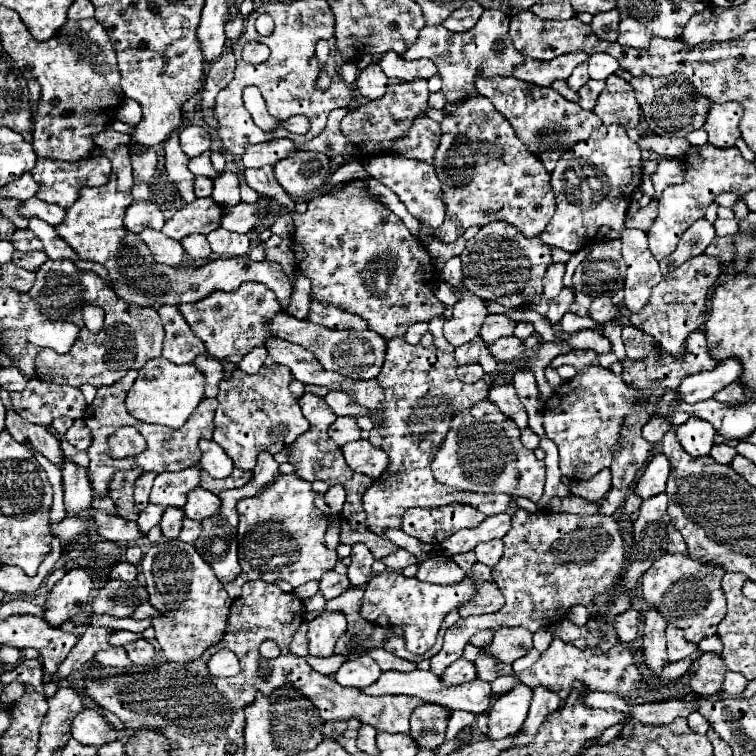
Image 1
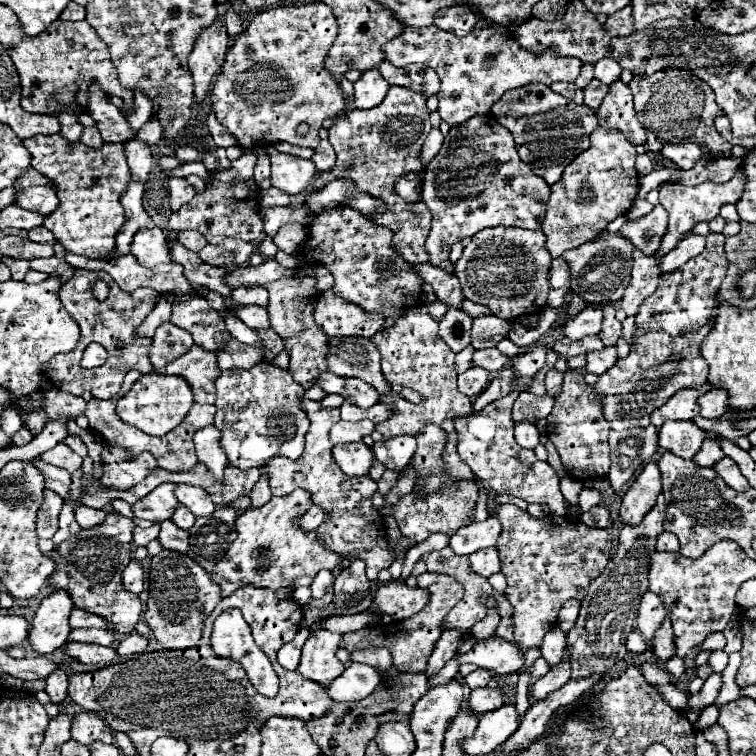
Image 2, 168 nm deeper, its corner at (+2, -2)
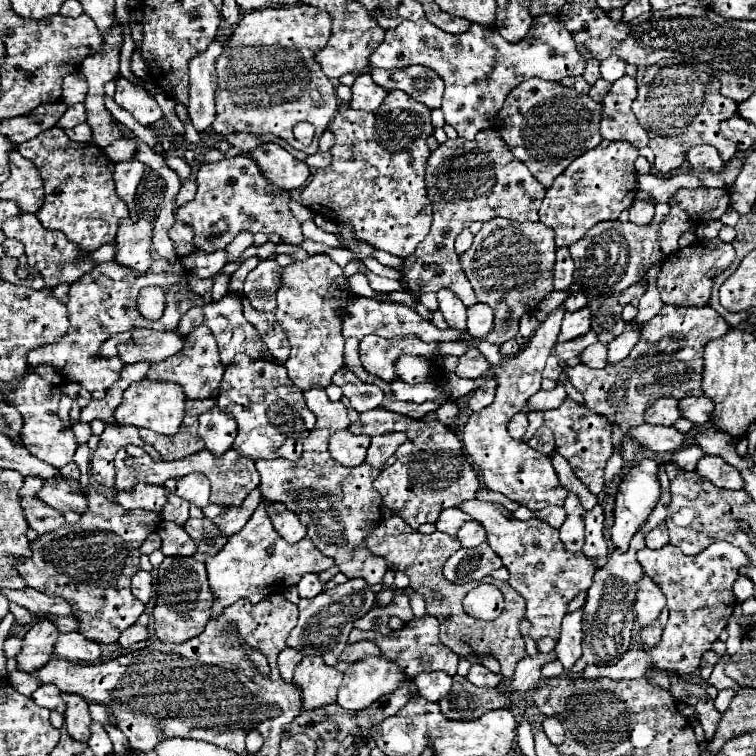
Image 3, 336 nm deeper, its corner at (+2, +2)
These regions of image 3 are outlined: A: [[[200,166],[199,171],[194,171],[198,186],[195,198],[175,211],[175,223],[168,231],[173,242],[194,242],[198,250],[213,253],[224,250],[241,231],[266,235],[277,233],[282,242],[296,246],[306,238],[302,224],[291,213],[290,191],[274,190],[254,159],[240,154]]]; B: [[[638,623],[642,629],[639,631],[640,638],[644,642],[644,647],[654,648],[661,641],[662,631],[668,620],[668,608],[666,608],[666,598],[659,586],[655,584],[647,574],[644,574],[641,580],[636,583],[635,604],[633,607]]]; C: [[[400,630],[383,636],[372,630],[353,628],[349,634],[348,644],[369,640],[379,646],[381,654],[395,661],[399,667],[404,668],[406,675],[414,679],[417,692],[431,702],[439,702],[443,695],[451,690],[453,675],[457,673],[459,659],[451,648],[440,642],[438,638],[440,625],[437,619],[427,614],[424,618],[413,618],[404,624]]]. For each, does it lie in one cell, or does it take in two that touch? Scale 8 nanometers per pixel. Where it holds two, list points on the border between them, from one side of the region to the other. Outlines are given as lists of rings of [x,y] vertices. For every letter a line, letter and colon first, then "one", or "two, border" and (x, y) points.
A: two, border (176, 220), (186, 222), (191, 227), (194, 241)
B: two, border (665, 608), (660, 611), (653, 622), (642, 628)
C: two, border (414, 678), (420, 672), (439, 669), (451, 678)

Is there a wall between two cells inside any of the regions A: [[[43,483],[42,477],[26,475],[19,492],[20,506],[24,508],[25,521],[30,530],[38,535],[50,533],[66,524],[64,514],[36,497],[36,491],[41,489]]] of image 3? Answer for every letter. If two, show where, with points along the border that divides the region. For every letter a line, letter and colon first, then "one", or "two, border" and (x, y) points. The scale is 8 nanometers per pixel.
A: one

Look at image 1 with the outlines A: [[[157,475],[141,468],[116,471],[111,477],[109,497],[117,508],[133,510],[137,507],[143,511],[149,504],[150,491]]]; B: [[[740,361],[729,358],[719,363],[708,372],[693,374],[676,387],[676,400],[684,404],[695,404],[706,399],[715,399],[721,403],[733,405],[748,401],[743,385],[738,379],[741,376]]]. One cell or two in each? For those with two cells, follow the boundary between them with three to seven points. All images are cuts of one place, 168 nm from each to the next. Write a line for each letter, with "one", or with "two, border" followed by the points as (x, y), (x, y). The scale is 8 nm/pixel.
A: two, border (144, 472), (133, 486), (133, 500), (136, 506)
B: two, border (737, 381), (734, 380), (723, 386), (712, 398)

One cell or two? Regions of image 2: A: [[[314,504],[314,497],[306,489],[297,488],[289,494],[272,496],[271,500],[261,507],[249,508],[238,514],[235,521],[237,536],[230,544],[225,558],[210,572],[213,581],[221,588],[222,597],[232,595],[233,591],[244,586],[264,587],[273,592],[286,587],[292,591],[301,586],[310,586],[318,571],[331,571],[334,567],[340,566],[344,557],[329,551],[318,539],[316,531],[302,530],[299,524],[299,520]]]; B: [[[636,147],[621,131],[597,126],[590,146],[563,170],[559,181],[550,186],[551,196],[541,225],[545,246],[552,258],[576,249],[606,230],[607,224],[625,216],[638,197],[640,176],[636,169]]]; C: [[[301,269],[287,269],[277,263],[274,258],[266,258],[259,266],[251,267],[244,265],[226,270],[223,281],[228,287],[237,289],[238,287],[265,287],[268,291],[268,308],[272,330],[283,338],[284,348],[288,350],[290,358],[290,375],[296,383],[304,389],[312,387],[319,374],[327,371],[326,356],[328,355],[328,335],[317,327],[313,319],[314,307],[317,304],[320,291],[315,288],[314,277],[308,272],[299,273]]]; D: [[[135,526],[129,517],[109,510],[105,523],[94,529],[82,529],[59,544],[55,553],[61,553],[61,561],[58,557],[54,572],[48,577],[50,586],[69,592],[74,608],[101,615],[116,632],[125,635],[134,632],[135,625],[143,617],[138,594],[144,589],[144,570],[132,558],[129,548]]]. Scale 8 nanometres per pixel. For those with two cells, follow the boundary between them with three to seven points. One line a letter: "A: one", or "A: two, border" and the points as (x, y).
A: one
B: one
C: one
D: two, border (132, 558), (124, 567), (120, 578), (122, 585), (127, 590), (137, 594)

